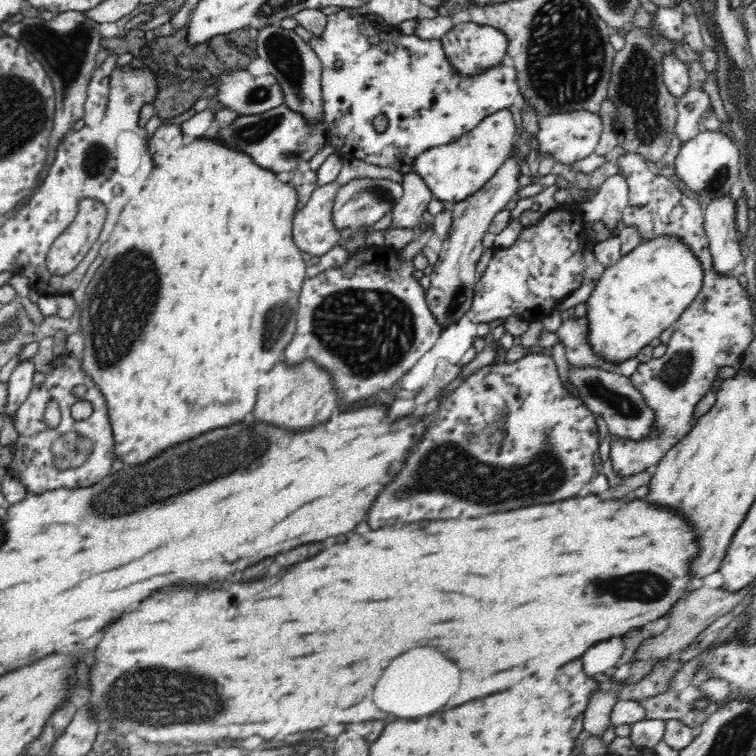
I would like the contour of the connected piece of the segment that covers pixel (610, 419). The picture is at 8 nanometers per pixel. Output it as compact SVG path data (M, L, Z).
M569 364L565 384L592 414L604 419L612 436L636 440L649 433L654 418L653 412L646 406L641 392L636 390L631 380L621 375L619 371L612 372L602 367L578 367Z

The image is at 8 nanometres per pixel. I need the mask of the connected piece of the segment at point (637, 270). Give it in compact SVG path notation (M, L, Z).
M662 236L641 242L628 255L621 256L613 266L606 267L600 278L594 282L589 297L585 300L585 319L588 323L587 345L593 356L605 364L618 364L634 358L644 346L667 328L673 326L683 310L691 304L702 286L703 269L679 238Z

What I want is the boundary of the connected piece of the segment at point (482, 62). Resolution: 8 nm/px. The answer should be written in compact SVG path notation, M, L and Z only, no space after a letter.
M474 22L456 23L439 41L443 46L444 56L455 70L464 78L484 74L486 70L501 64L506 54L509 39L492 26L480 26Z

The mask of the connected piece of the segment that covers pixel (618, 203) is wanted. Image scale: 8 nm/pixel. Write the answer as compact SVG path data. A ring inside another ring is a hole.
M619 174L609 176L592 198L581 204L582 219L585 223L602 223L611 237L609 242L617 240L619 224L628 203L628 185Z

